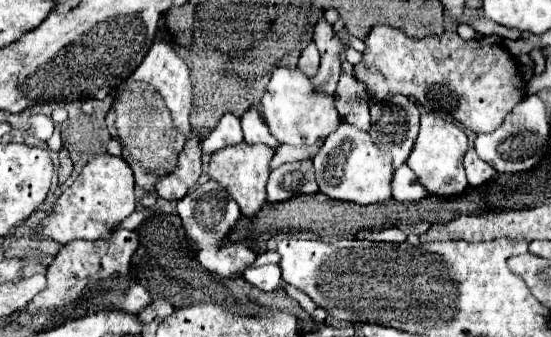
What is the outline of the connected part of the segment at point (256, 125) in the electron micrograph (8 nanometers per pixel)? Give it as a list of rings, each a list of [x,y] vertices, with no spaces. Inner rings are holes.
[[[256,110],[244,112],[244,116],[240,120],[242,120],[242,132],[244,132],[246,144],[266,144],[274,150],[280,146],[280,142],[270,134],[268,126],[264,124],[264,120],[260,118],[260,114]]]

